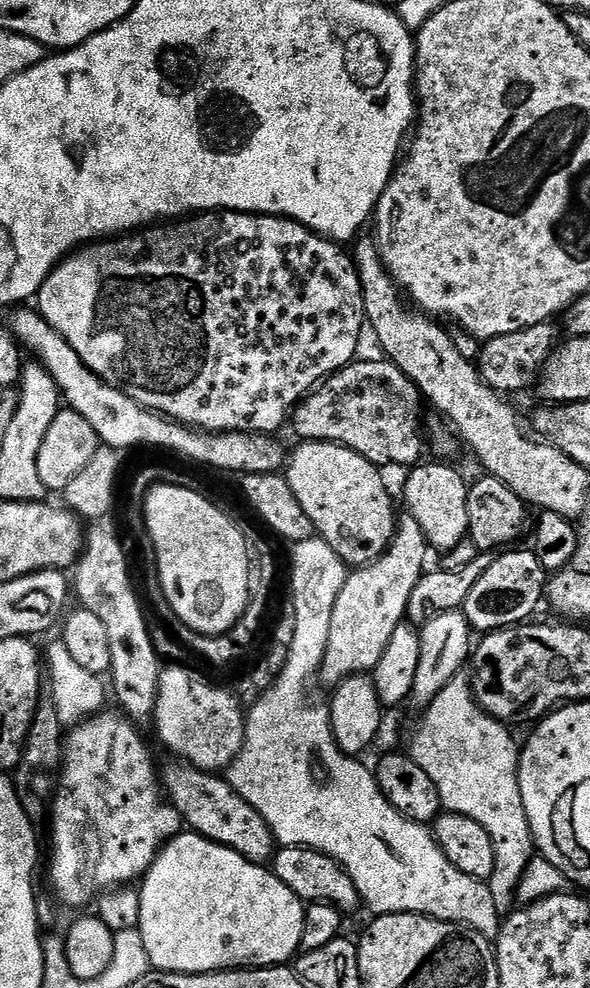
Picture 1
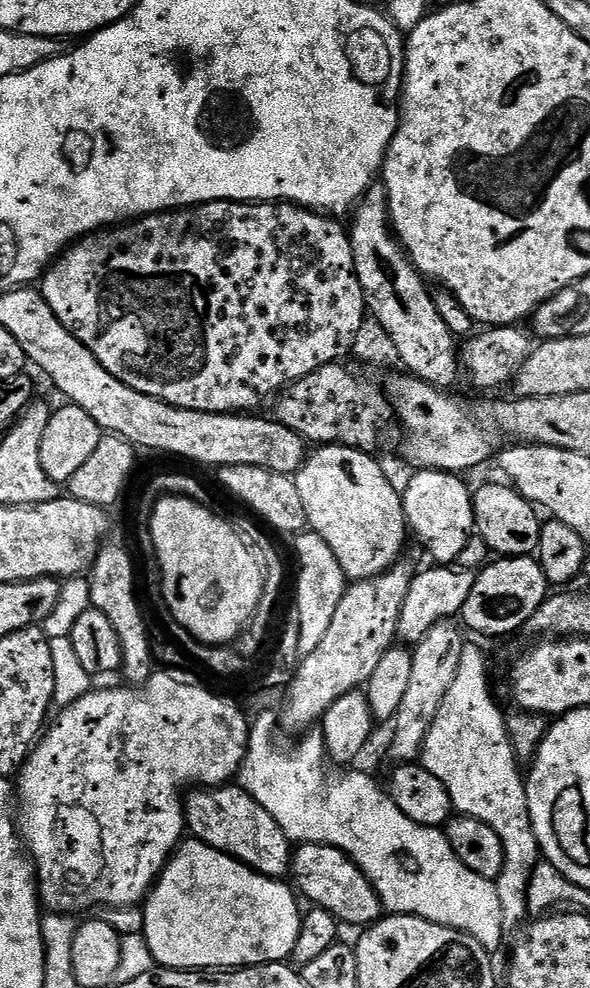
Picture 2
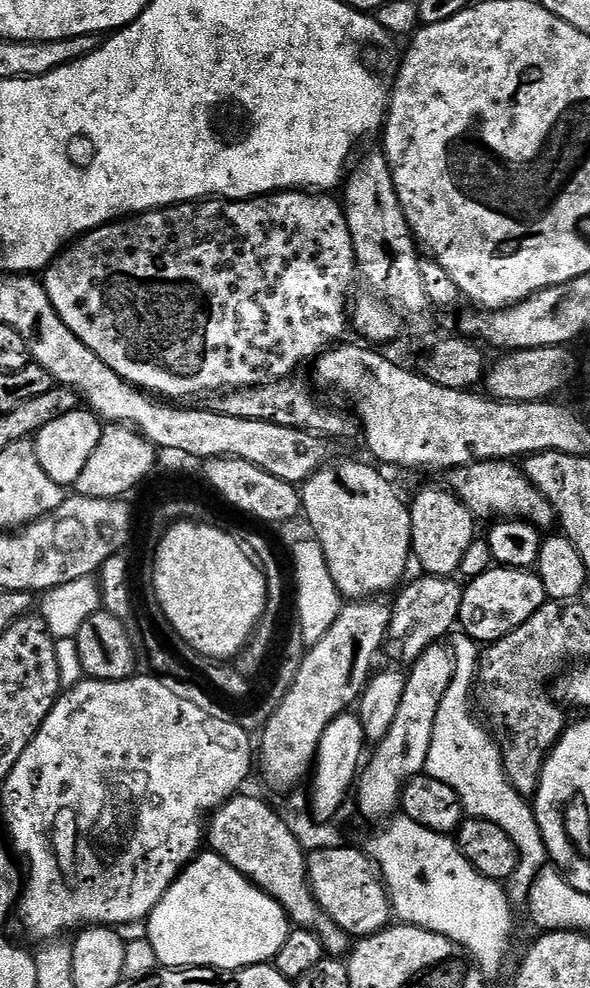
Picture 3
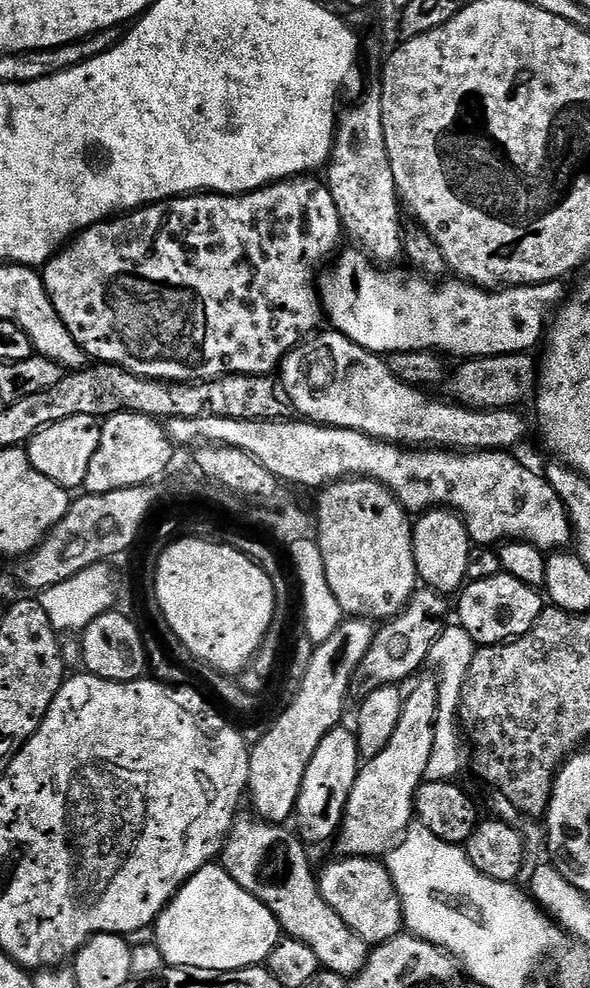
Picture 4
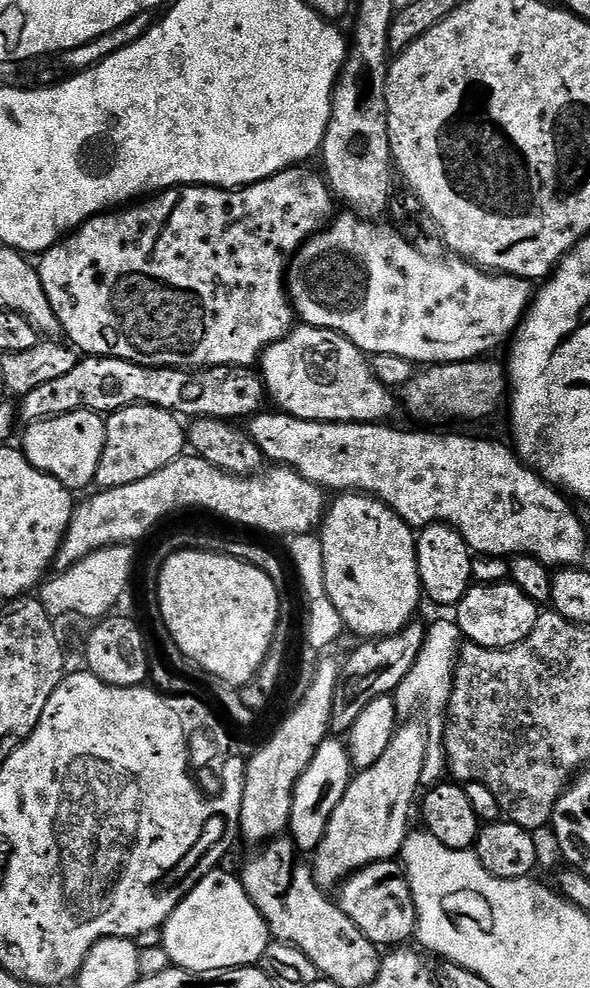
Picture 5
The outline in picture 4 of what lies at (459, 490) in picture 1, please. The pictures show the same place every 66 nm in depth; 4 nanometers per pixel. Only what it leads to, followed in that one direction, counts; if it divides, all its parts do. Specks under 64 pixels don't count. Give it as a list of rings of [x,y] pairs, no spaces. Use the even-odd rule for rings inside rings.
[[[437,506],[423,513],[415,521],[412,529],[412,545],[416,574],[421,585],[441,594],[449,594],[448,592],[456,594],[463,589],[468,580],[466,562],[470,560],[470,550],[474,545],[463,520],[455,512]]]

